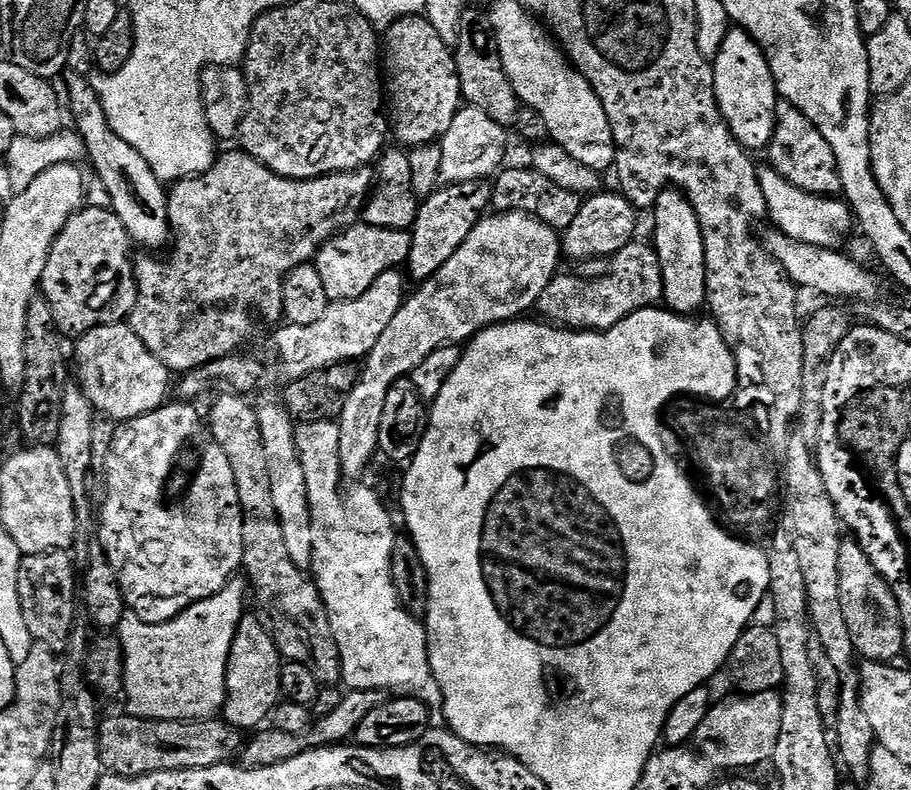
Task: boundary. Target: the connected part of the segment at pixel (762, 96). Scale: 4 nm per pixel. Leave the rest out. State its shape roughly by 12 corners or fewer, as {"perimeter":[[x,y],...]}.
{"perimeter":[[733,27],[714,57],[720,113],[767,149],[778,93],[760,43]]}

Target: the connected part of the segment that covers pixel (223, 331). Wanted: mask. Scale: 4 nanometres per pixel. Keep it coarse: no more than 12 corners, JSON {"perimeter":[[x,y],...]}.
{"perimeter":[[243,150],[167,189],[172,253],[126,323],[172,374],[361,219],[371,167],[313,180]]}

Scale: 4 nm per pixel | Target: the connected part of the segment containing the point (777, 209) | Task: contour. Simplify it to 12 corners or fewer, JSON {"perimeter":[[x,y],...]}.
{"perimeter":[[759,169],[767,219],[786,238],[835,249],[852,209]]}

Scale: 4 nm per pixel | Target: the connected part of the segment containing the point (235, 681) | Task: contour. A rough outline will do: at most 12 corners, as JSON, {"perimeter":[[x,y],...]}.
{"perimeter":[[259,615],[240,620],[222,716],[259,729],[280,694],[282,657]]}

